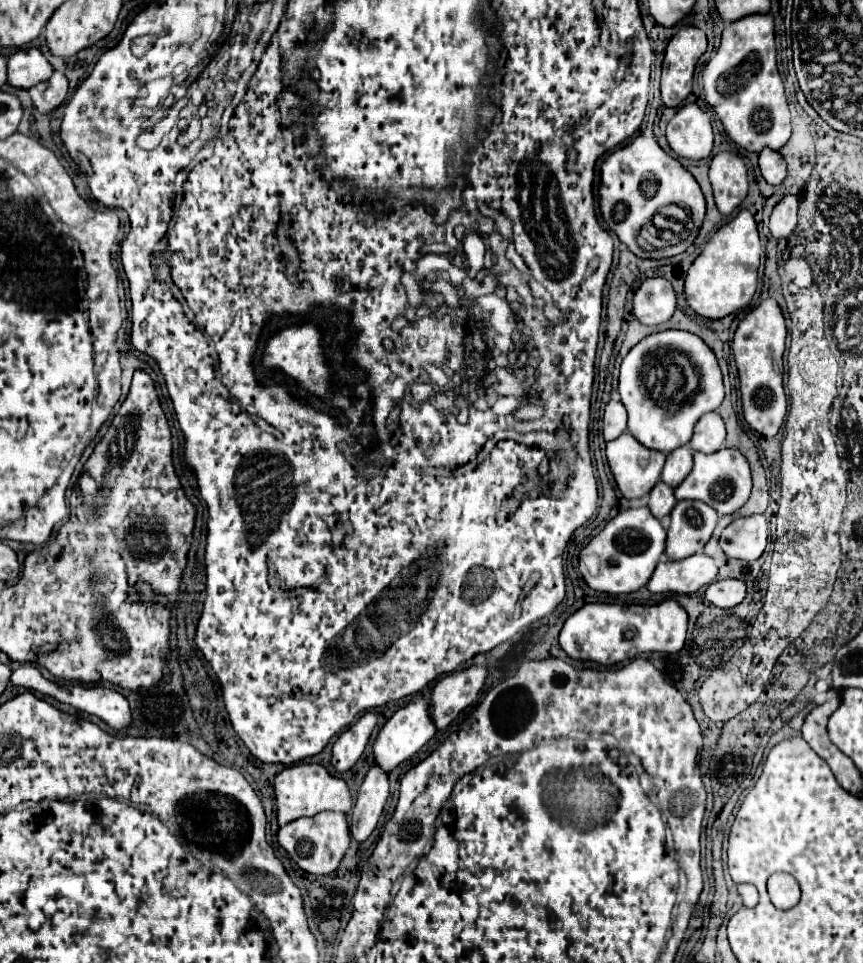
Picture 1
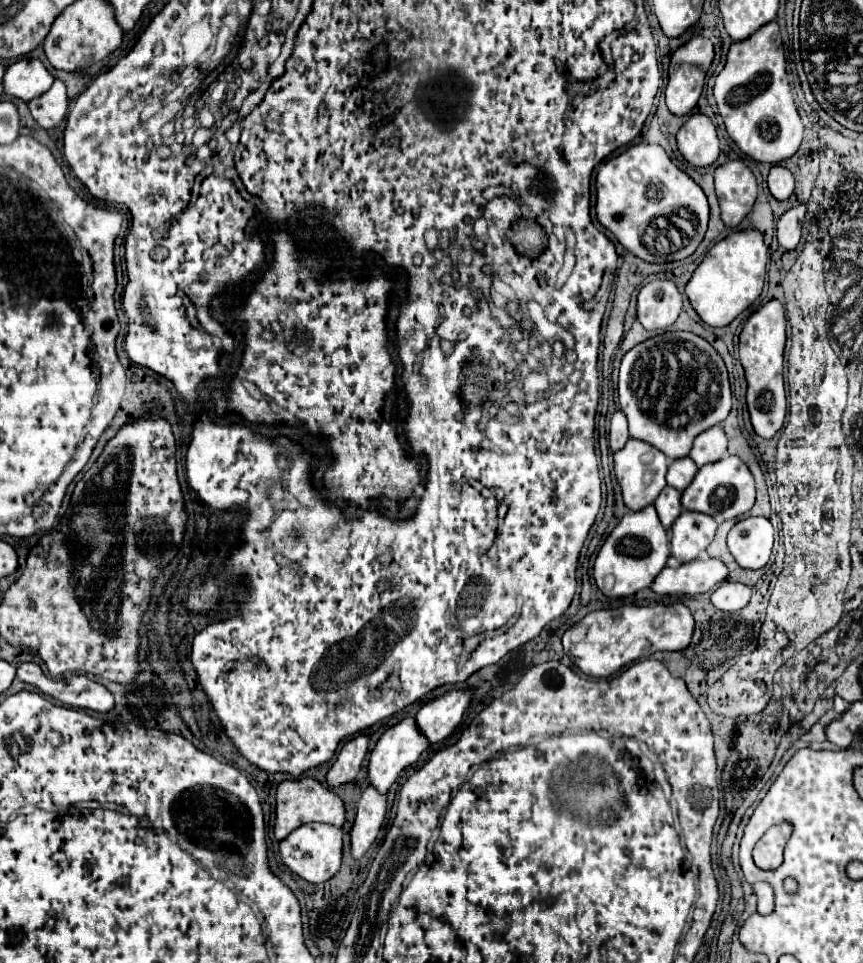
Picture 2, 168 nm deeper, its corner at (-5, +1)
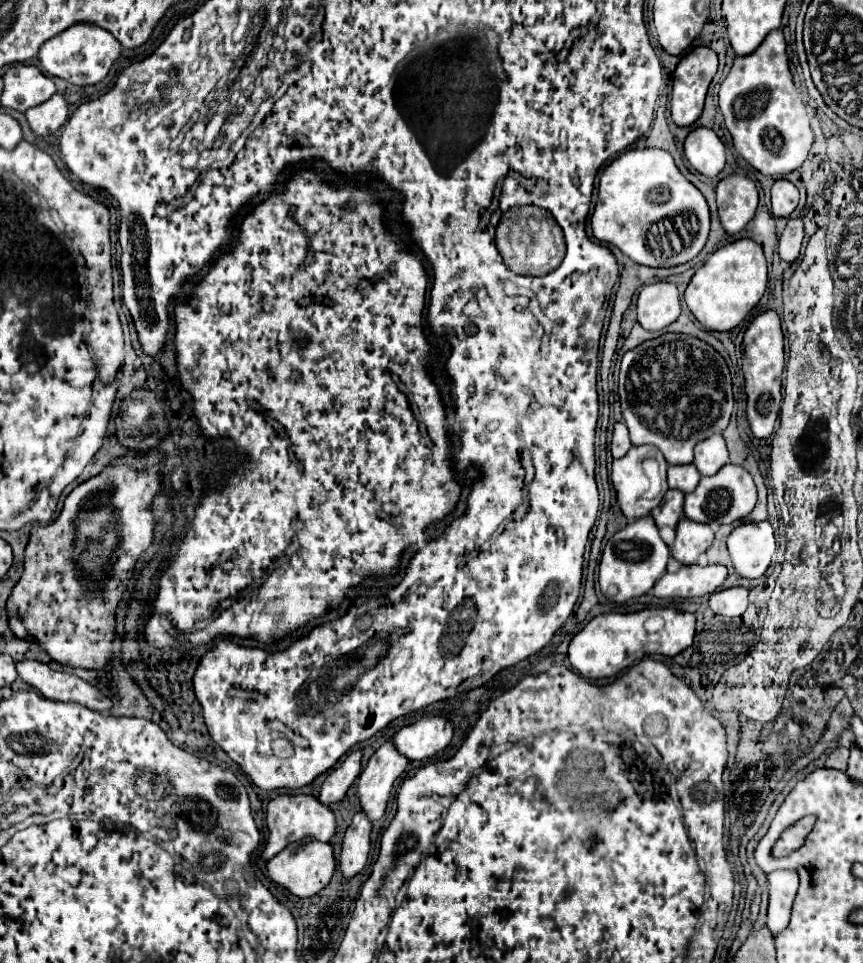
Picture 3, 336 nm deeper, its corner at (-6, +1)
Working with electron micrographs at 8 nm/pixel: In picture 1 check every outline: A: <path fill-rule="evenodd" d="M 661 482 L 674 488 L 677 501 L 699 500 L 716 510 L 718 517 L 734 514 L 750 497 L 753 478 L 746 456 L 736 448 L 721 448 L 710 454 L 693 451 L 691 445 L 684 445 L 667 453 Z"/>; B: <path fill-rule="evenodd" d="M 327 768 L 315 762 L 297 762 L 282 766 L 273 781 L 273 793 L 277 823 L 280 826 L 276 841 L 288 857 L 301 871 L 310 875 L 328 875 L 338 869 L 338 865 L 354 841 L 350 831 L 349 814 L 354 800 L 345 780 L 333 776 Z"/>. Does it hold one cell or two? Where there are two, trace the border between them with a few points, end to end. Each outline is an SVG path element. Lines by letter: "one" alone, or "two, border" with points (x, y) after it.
A: two, border (693, 451), (691, 469), (675, 489)
B: two, border (348, 814), (344, 811), (322, 810), (312, 816), (302, 816), (287, 821), (280, 827)

